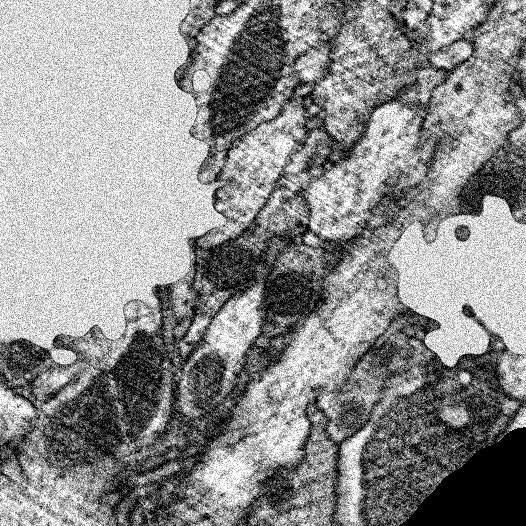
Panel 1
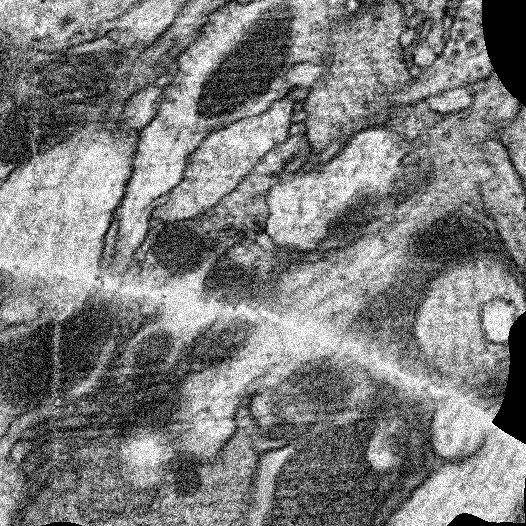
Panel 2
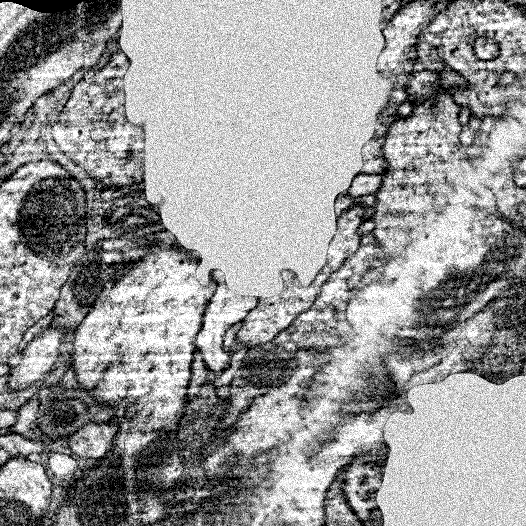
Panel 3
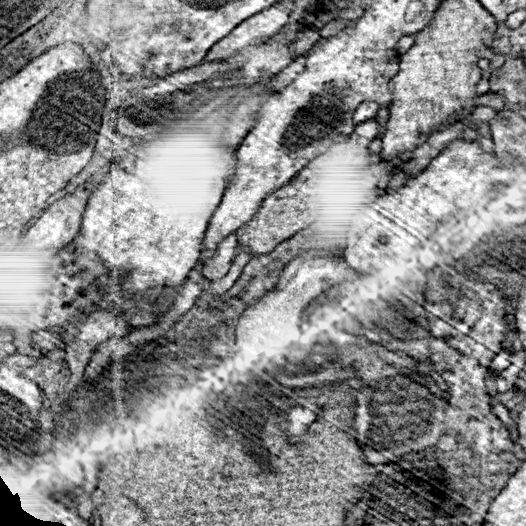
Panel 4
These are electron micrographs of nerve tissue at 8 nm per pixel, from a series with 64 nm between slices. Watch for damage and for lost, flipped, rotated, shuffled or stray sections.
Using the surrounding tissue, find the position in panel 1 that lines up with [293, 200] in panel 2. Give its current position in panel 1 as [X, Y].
[328, 192]

